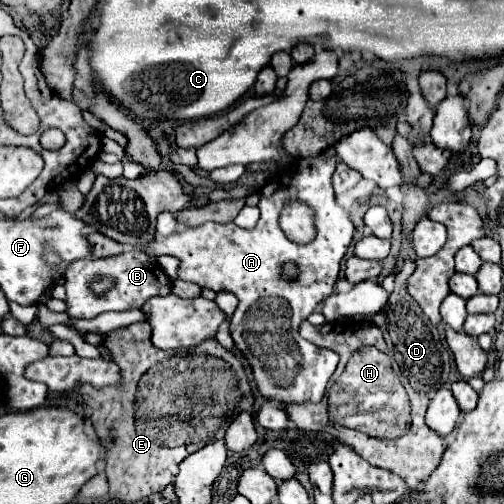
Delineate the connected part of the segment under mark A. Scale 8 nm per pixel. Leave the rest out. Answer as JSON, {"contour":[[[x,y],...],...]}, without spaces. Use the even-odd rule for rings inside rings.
{"contour":[[[321,151],[313,157],[295,159],[287,169],[275,171],[261,187],[261,219],[253,229],[243,229],[235,223],[221,225],[209,221],[199,227],[187,227],[173,233],[163,241],[151,241],[145,249],[145,253],[153,257],[177,257],[177,275],[185,281],[237,295],[239,305],[231,317],[231,337],[235,347],[249,359],[259,393],[269,399],[277,399],[283,405],[321,401],[339,363],[339,355],[335,351],[317,347],[299,335],[299,323],[315,311],[317,303],[333,293],[333,285],[341,271],[341,259],[347,253],[345,237],[339,231],[337,219],[349,219],[349,215],[337,205],[331,187],[335,165],[337,157]],[[289,197],[297,197],[299,201],[315,207],[317,239],[307,245],[287,241],[283,231],[277,227],[277,215],[283,201]],[[283,263],[297,265],[300,274],[295,281],[283,281]]]}

